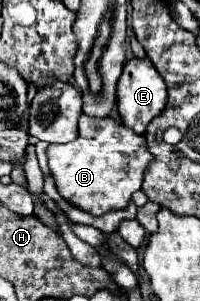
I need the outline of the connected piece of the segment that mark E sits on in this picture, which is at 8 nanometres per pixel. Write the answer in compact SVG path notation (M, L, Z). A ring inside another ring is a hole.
M132 58L124 64L124 72L118 80L118 110L120 110L120 118L122 118L124 126L132 128L136 134L144 134L150 120L164 112L166 98L168 98L166 84L148 58L146 60Z

